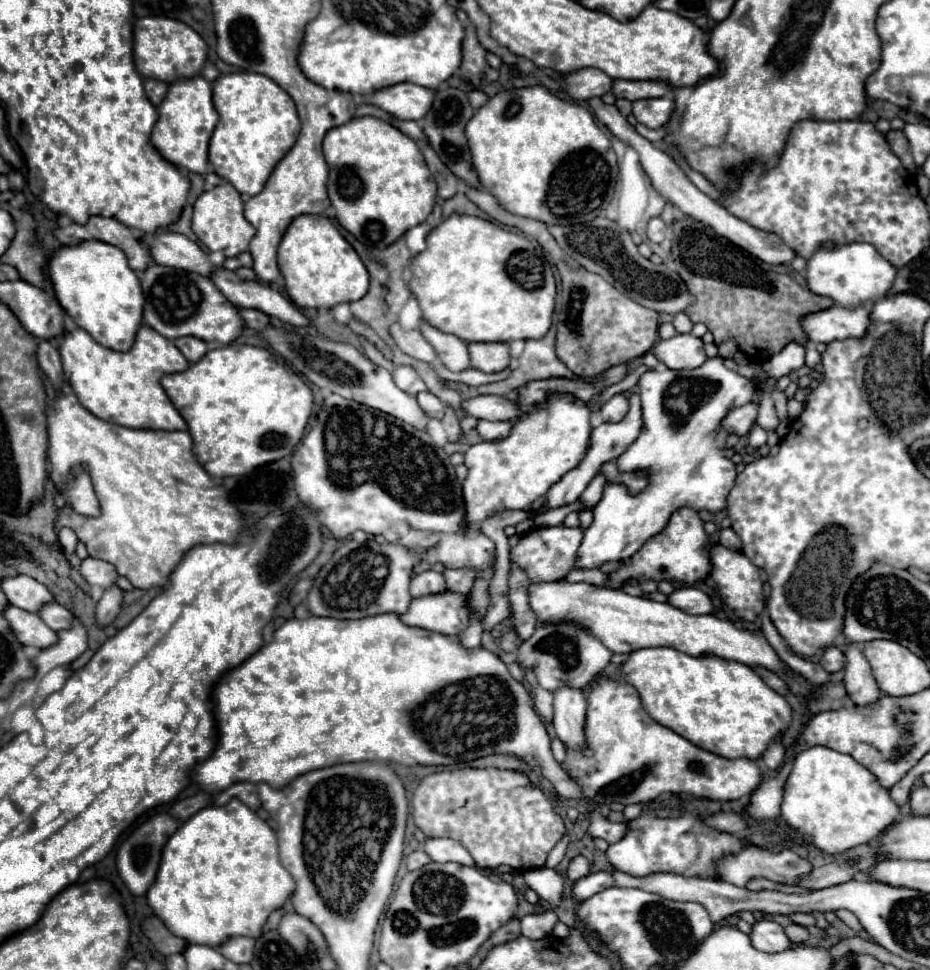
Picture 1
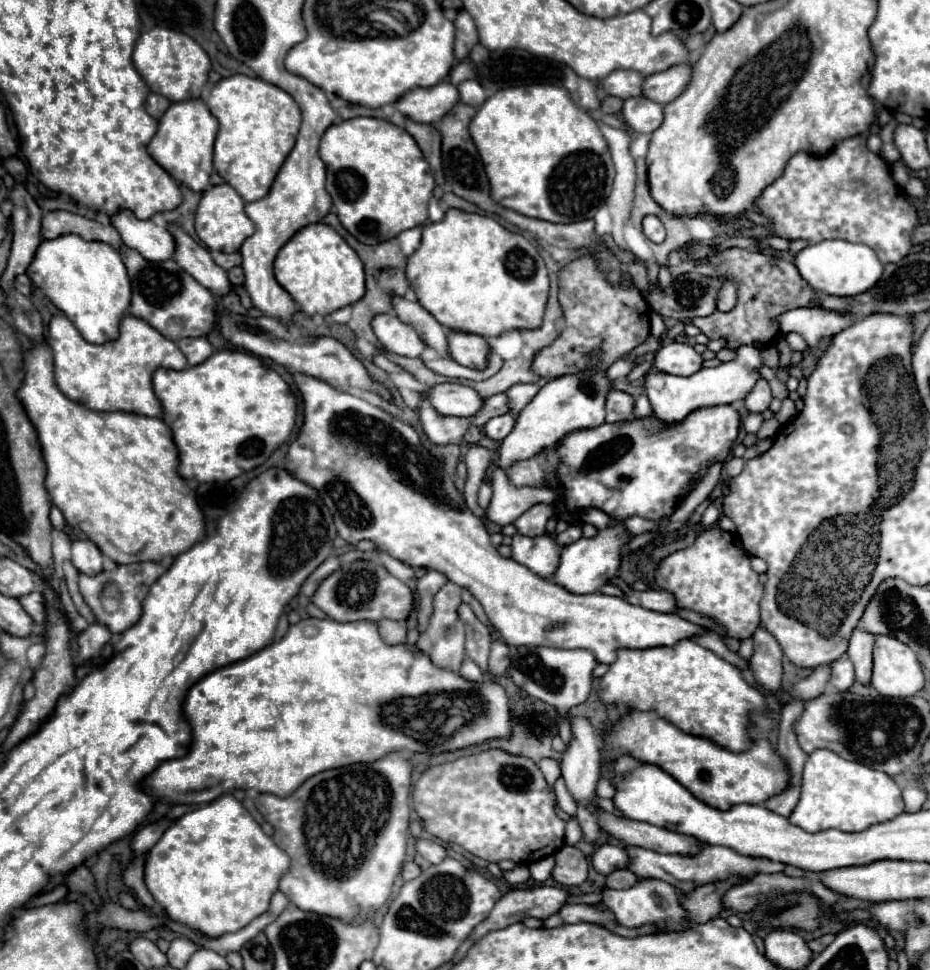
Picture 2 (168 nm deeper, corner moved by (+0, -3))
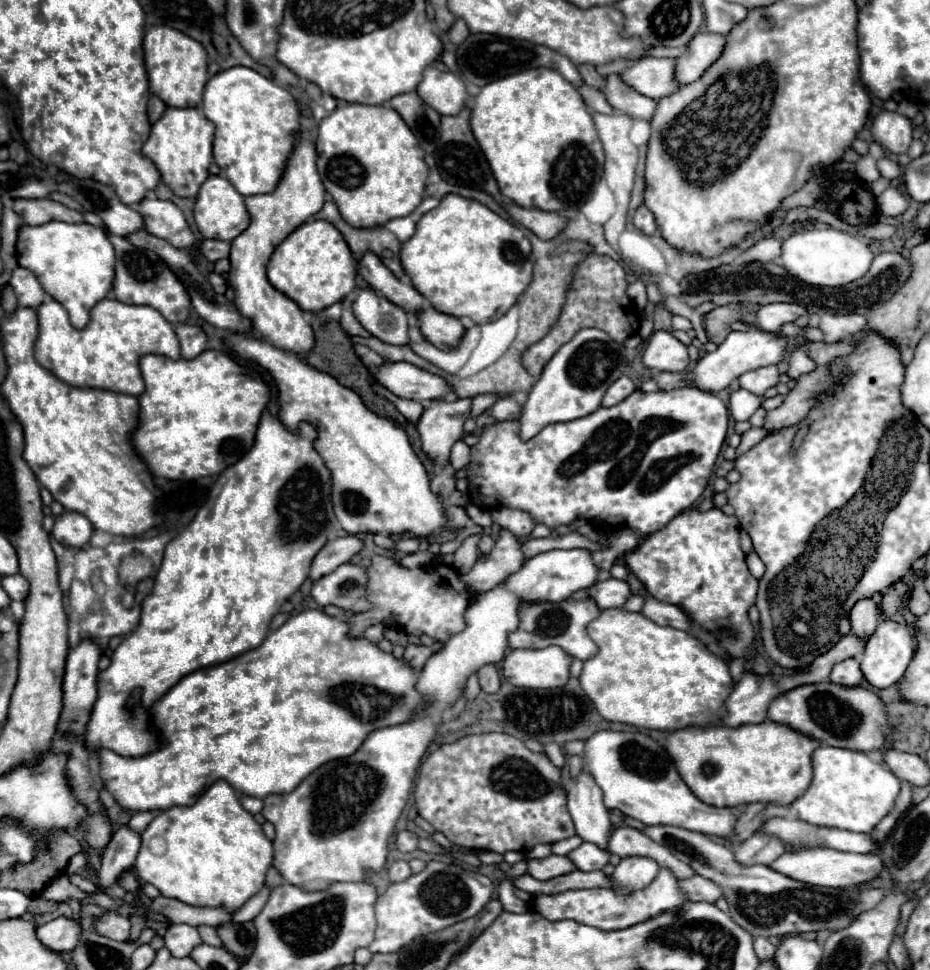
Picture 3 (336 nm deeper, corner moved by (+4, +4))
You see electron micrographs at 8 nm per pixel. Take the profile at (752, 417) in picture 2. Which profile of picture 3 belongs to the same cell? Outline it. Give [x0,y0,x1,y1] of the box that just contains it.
[729,388,761,420]

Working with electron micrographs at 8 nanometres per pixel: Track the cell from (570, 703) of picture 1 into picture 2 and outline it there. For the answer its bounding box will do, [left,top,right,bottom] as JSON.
[561,717,601,843]

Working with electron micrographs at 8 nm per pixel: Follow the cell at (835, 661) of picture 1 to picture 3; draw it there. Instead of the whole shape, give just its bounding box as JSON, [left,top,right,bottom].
[829,658,863,686]

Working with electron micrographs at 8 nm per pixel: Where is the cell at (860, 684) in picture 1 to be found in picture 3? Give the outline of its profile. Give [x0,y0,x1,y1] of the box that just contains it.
[849,598,879,640]

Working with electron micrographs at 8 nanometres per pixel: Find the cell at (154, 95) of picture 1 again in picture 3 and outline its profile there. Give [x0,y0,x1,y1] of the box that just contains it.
[149,94,167,122]

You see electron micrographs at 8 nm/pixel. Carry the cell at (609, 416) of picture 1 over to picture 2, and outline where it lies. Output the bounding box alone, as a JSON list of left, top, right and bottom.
[607,389,635,423]

